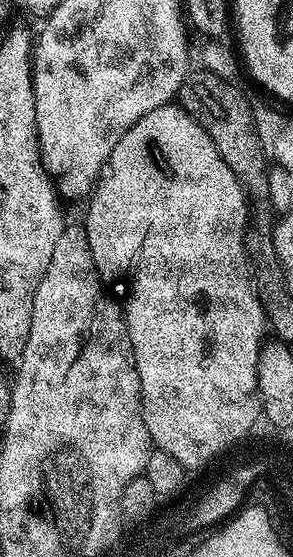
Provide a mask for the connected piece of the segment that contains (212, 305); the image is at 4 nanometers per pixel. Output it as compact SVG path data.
M179 103L163 104L158 110L150 110L122 138L118 146L110 150L110 158L104 163L96 186L87 201L88 213L82 217L86 238L90 242L90 254L98 270L100 280L106 285L117 301L122 302L122 310L130 310L130 318L124 318L132 353L136 359L136 369L140 379L140 405L144 411L146 430L150 431L160 445L164 445L173 456L179 456L185 464L202 463L202 436L218 436L218 424L240 424L248 426L256 416L256 398L253 389L258 388L258 354L260 345L266 339L266 317L256 297L256 285L252 278L252 266L244 249L244 227L248 224L249 202L244 188L238 182L234 170L218 154L210 134Z

